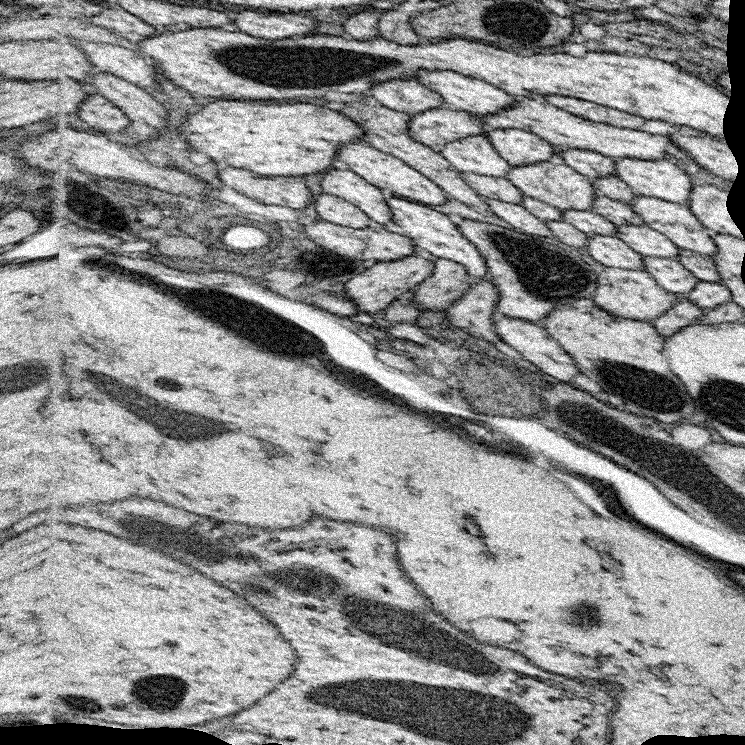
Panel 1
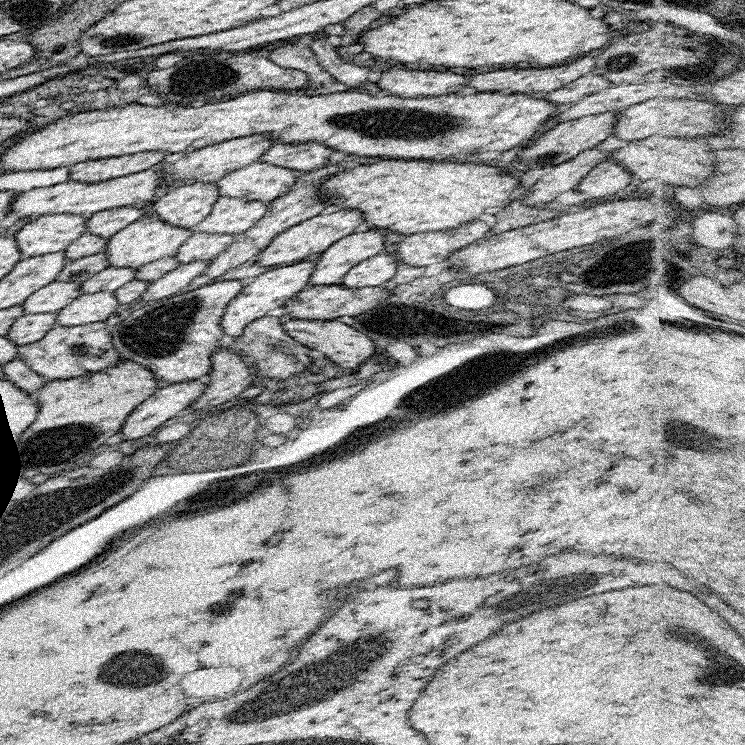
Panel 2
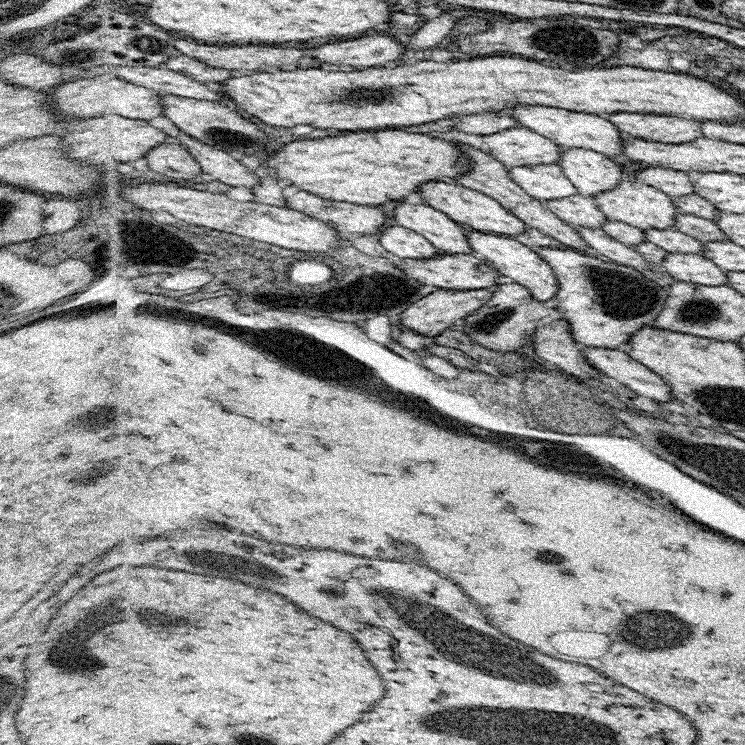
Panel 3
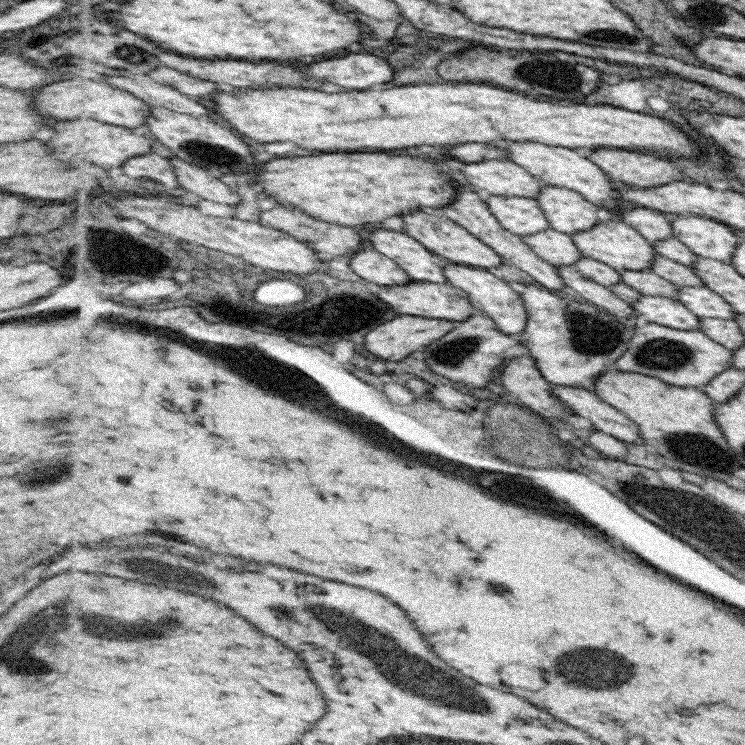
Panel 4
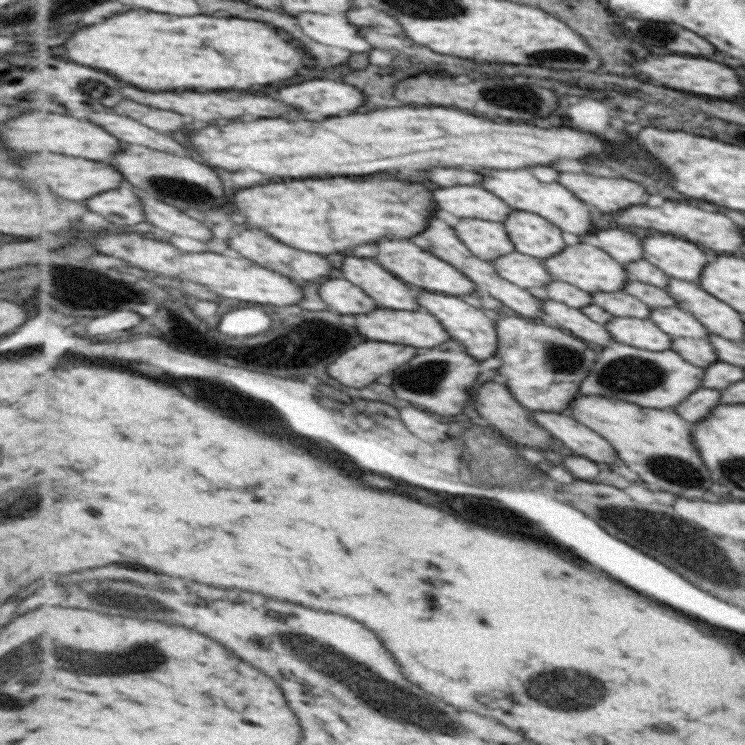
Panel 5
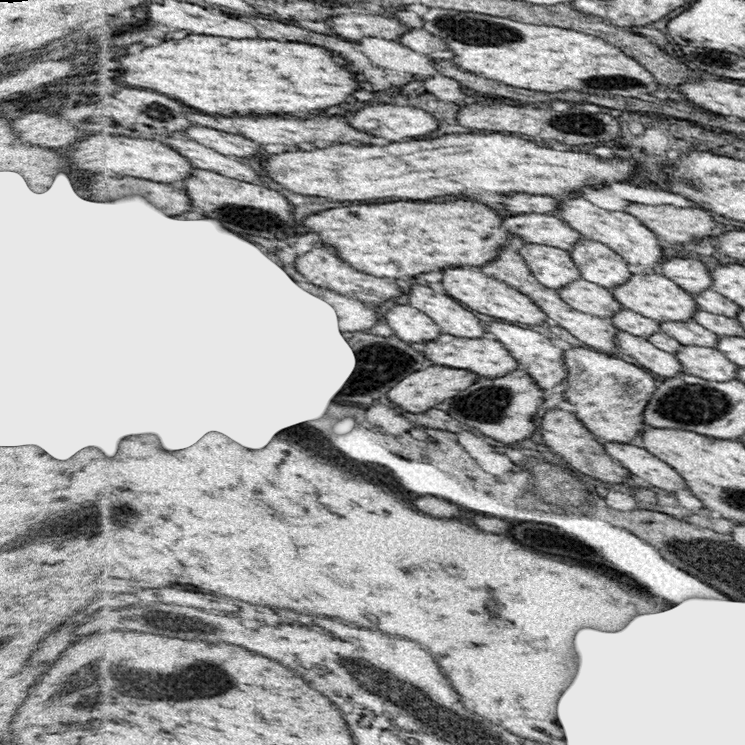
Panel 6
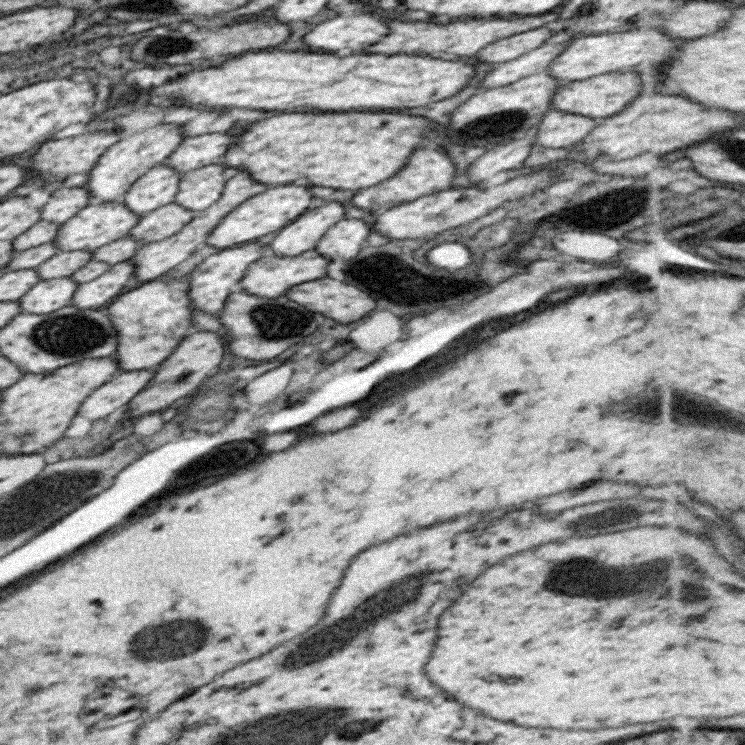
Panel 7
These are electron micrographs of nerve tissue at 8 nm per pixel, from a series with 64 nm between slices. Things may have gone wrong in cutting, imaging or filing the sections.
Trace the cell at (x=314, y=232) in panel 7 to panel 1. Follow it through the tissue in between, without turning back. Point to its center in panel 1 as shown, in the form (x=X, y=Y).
(x=345, y=184)

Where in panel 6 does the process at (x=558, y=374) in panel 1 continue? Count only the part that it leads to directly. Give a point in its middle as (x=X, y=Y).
(x=642, y=463)

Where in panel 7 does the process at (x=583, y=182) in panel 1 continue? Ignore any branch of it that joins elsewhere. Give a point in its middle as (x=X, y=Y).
(x=100, y=223)

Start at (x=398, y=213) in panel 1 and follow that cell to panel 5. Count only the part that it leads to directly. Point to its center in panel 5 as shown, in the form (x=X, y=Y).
(x=471, y=326)

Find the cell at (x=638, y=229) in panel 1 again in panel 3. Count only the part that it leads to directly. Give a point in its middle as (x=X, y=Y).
(x=733, y=257)

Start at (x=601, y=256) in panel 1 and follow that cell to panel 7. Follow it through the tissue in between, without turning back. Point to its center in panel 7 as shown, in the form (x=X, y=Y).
(x=47, y=296)

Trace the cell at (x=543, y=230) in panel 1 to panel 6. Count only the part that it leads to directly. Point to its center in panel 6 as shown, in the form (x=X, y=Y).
(x=666, y=365)

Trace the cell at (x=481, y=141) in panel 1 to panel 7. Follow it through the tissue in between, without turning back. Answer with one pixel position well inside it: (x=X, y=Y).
(x=196, y=189)

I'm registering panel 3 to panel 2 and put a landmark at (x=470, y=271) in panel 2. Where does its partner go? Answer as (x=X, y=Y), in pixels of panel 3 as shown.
(x=303, y=245)

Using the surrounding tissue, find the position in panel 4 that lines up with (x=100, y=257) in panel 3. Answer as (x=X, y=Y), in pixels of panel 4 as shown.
(x=67, y=262)

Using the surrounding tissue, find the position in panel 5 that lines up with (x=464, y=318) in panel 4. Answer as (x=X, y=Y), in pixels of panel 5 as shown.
(x=428, y=342)

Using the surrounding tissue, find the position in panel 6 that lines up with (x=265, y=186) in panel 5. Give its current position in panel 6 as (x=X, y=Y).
(x=326, y=211)

